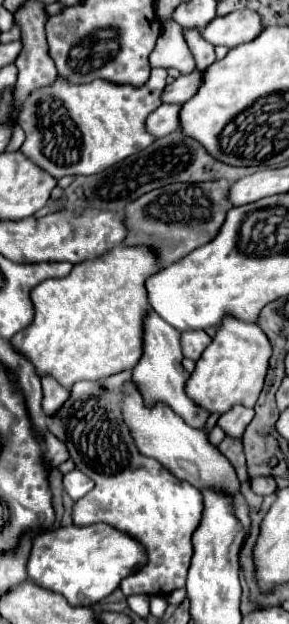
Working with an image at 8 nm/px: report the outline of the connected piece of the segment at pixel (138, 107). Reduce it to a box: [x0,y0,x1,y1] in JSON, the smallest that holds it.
[17,69,165,179]

